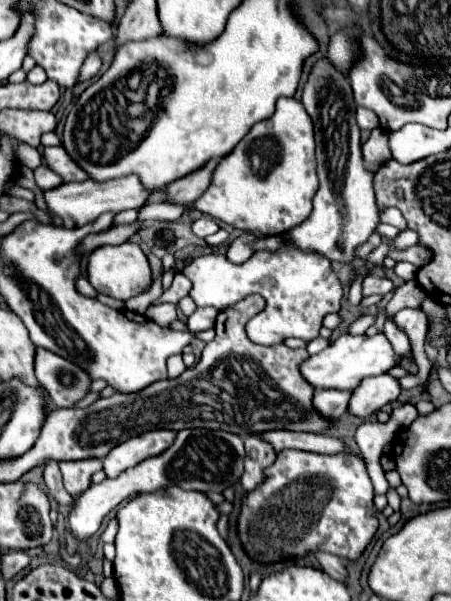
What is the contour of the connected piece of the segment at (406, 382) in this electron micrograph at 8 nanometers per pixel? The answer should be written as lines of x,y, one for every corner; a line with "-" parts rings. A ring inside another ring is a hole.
402,309
392,317
392,321
398,327
402,327
404,333
408,335
413,357
418,366
417,375
402,377
402,379
398,379
398,383
402,389
412,389
416,385
424,385
427,383
432,369
432,361
428,359
426,351
424,351
424,339
426,339
426,327
428,327
426,315
420,309

